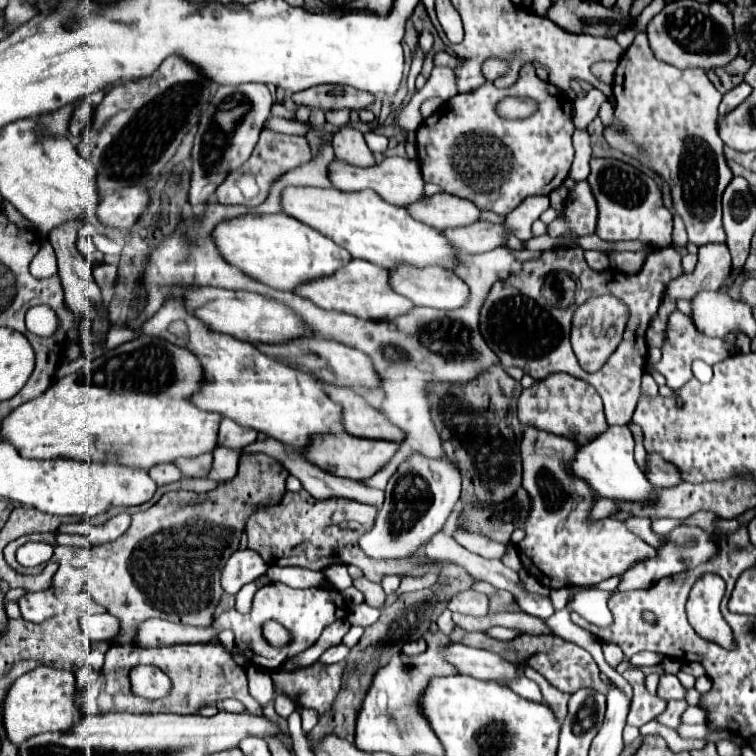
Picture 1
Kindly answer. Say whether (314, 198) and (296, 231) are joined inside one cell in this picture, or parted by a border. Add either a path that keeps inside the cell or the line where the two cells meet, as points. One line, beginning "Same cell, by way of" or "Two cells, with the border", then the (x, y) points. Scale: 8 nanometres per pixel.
Two cells, with the border (282, 213), (293, 216), (293, 218), (300, 220), (303, 224), (324, 234), (327, 238), (332, 238), (333, 242), (348, 250), (352, 258)

